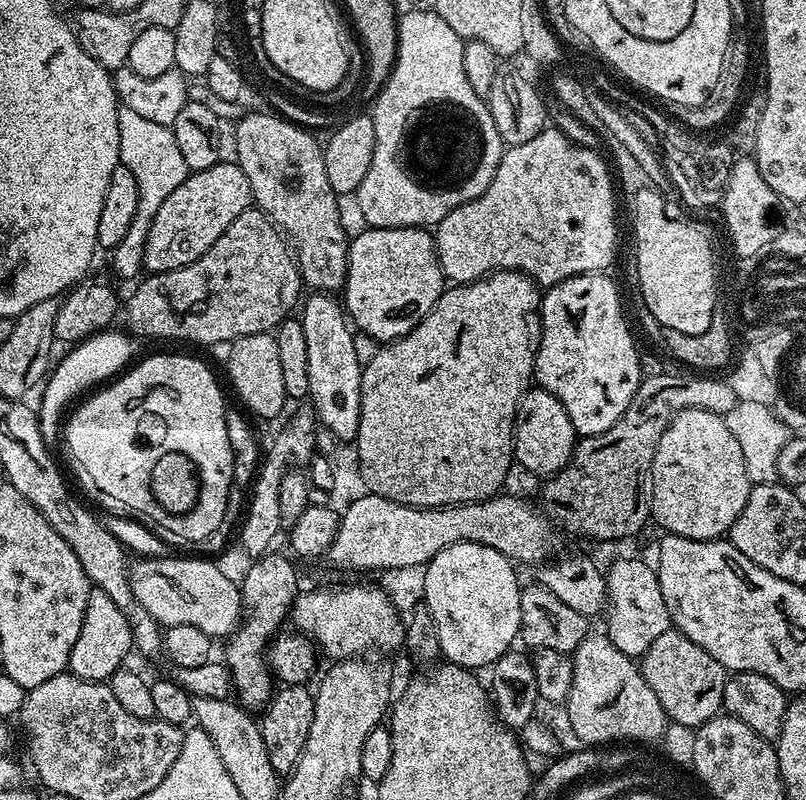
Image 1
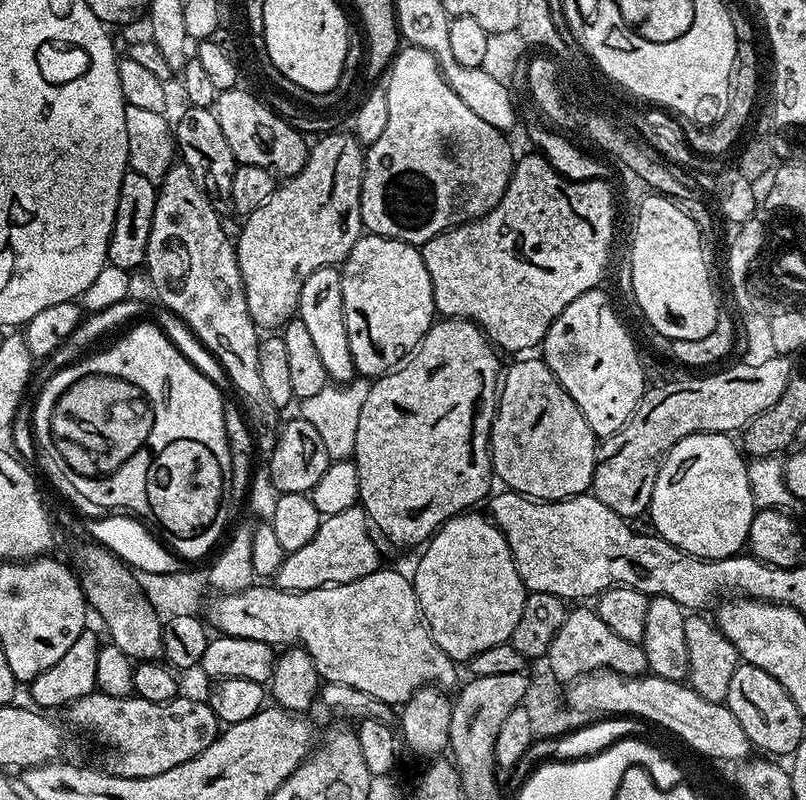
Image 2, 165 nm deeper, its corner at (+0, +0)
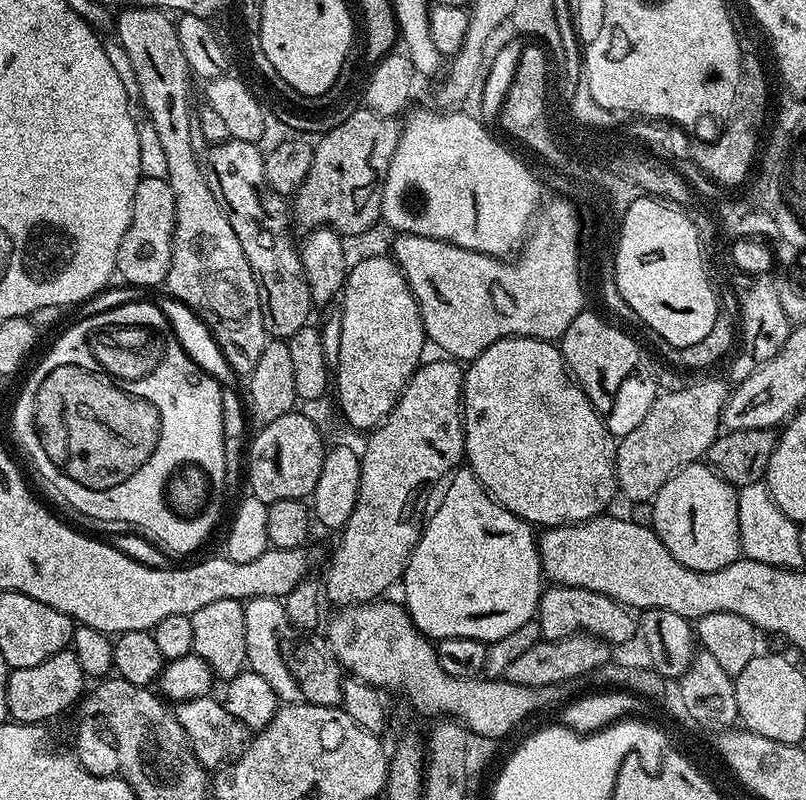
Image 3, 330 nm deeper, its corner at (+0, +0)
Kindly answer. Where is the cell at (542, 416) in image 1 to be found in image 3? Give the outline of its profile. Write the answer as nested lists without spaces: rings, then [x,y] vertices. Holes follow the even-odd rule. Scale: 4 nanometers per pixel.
[[[511,336],[502,338],[491,344],[486,350],[482,350],[482,354],[478,354],[478,358],[467,365],[464,373],[462,411],[464,414],[464,454],[467,467],[472,469],[472,475],[478,478],[478,482],[483,486],[485,492],[497,504],[513,512],[519,520],[525,520],[526,523],[539,526],[541,529],[557,528],[563,524],[581,524],[584,520],[592,520],[596,516],[605,515],[609,511],[608,503],[614,498],[617,499],[617,437],[610,434],[600,413],[588,400],[588,395],[580,389],[572,373],[568,371],[568,366],[564,363],[564,356],[553,341],[539,340],[529,336]]]

